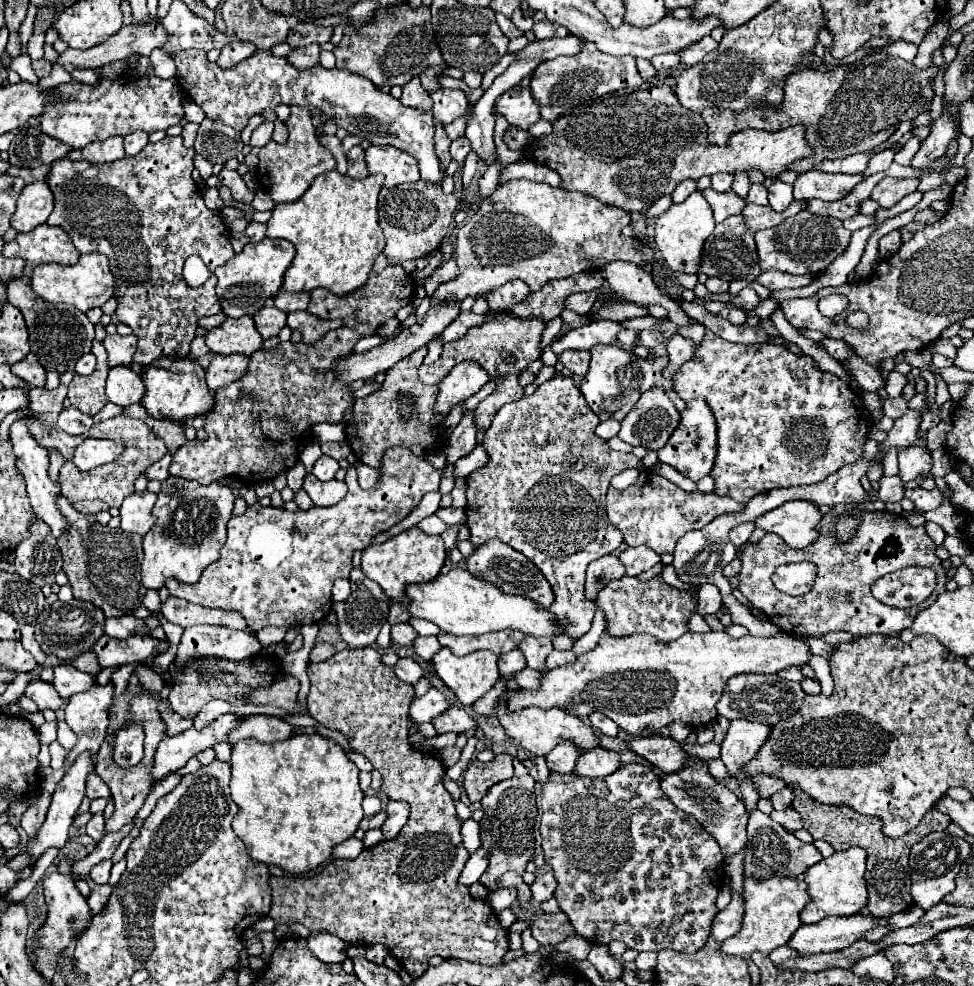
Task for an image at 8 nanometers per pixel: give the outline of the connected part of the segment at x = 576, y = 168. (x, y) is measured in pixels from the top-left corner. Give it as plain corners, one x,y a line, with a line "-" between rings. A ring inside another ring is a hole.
666,85
624,95
606,95
598,103
556,119
552,125
554,131
546,137
532,139
524,155
558,171
564,189
580,191
600,203
622,207
630,213
648,209
656,199
670,195
684,179
700,179
720,171
748,171
752,167
764,171
766,177
776,177
792,161
812,153
800,125
776,133
746,129
734,133
724,147
710,145
700,113
684,109

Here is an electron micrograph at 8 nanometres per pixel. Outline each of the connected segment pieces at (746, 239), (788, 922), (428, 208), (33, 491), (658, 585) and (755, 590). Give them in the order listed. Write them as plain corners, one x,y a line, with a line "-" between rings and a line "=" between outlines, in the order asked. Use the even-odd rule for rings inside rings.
732,215
722,223
716,223
712,235
704,241
702,247
702,261
698,273
706,273
708,277
720,277
724,281
752,281
756,275
760,275
758,259
756,259
756,247
754,247
754,231
750,233
740,215
=
772,877
766,881
744,879
744,897
746,897
746,913
740,933
728,937
722,943
722,951
726,955
750,955
754,951
770,953
776,945
784,945
800,927
800,911
812,899
808,893
808,885
802,879
792,877
=
424,181
382,189
378,199
378,215
380,215
380,227
386,237
384,255
388,257
388,263
400,265
406,259
426,257
436,247
440,247
444,235
448,233
456,207
458,199
454,195
446,195
442,187
432,187
432,183
=
24,415
24,417
18,417
12,427
10,427
10,443
14,445
14,453
16,453
16,467
18,471
24,475
26,479
26,485
28,485
28,497
30,497
30,505
36,513
36,517
40,517
42,521
46,521
52,529
52,535
62,535
64,529
68,527
68,521
60,515
60,511
56,509
56,495
60,493
60,485
58,483
52,483
48,479
48,451
44,447
40,447
40,443
34,439
34,435
30,433
30,427
28,427
28,421
30,417
=
624,575
618,581
608,583
596,597
596,607
606,615
606,631
612,637
628,637
634,633
648,633
660,641
674,641
688,631
688,617
694,613
692,595
696,589
678,591
662,579
640,581
=
838,504
823,515
820,521
820,537
804,549
788,547
784,539
774,533
766,533
758,543
744,545
740,553
742,569
738,573
738,589
766,617
784,617
784,621
772,621
784,633
800,637
818,637
830,631
848,631
852,635
898,635
902,629
912,625
914,617
922,607
930,607
934,603
934,597
938,597
938,591
934,591
930,599
912,609
894,609
872,597
870,585
874,583
874,579
890,571
904,569
906,565
932,567
938,579
942,579
942,593
946,591
946,569
942,567
942,561
934,555
934,541
928,537
924,527
910,527
902,515
894,515
888,511
862,511
858,515
860,525
856,533
850,537
850,541
842,543
836,541
833,520
846,513
849,513
849,506
-
792,561
812,561
818,567
814,589
800,597
780,593
770,579
778,565

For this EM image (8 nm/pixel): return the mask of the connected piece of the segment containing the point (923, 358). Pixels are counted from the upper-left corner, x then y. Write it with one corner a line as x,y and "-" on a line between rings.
921,349
916,351
907,351
898,354
894,361
896,364
907,363
911,367
917,367
924,371
932,364
932,353
928,349

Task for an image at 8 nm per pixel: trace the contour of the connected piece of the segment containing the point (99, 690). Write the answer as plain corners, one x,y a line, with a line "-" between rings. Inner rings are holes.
112,685
92,687
90,691
76,693
66,705
66,723
78,735
78,743
68,751
64,771
68,771
74,759
88,751
92,757
98,755
102,741
106,739
108,709
112,705

